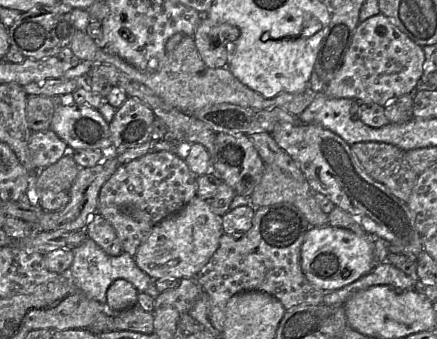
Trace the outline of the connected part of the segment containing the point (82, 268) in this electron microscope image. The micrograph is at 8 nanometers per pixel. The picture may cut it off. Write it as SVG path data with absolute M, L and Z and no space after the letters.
M88 237L72 249L72 252L73 261L67 275L75 286L90 299L105 304L108 287L118 279L131 283L138 292L144 292L153 297L159 293L154 290L153 279L137 266L132 256L125 252L110 256Z

